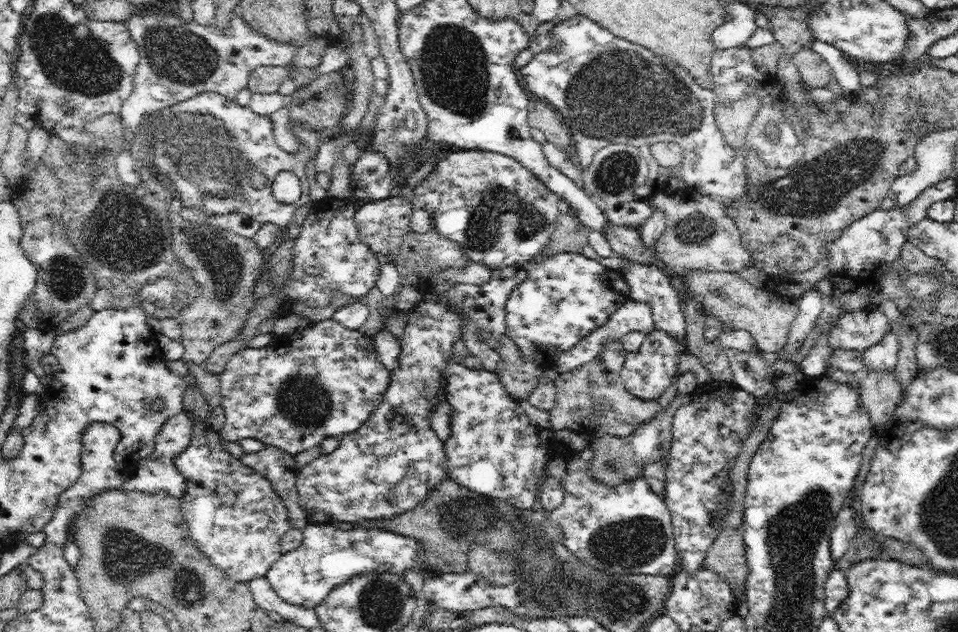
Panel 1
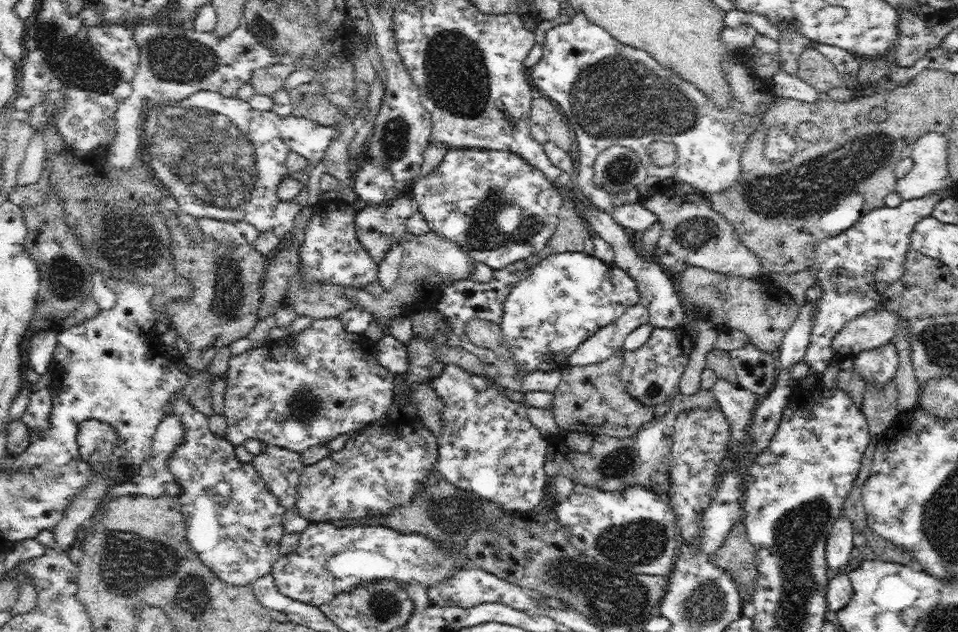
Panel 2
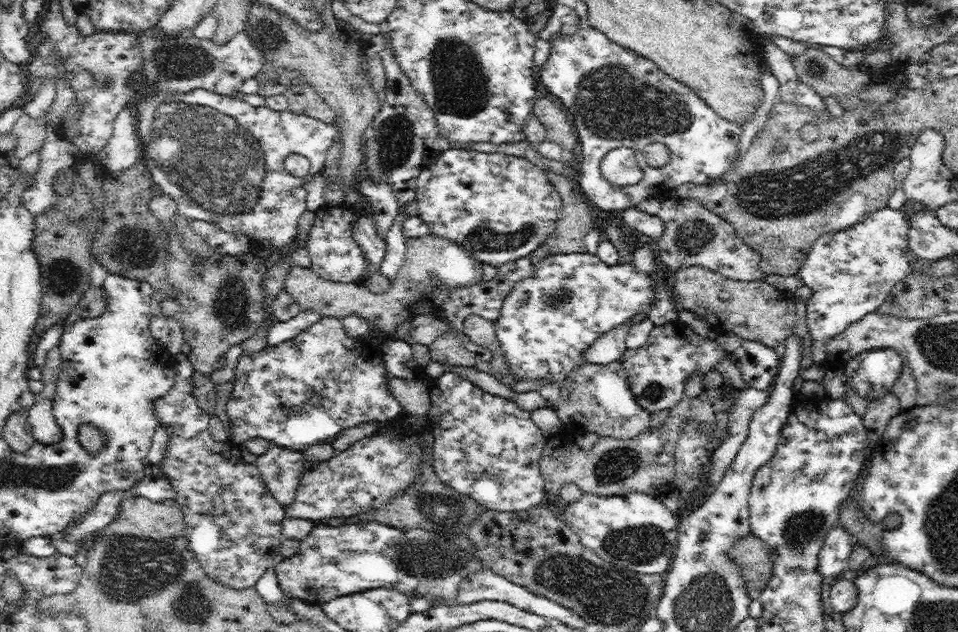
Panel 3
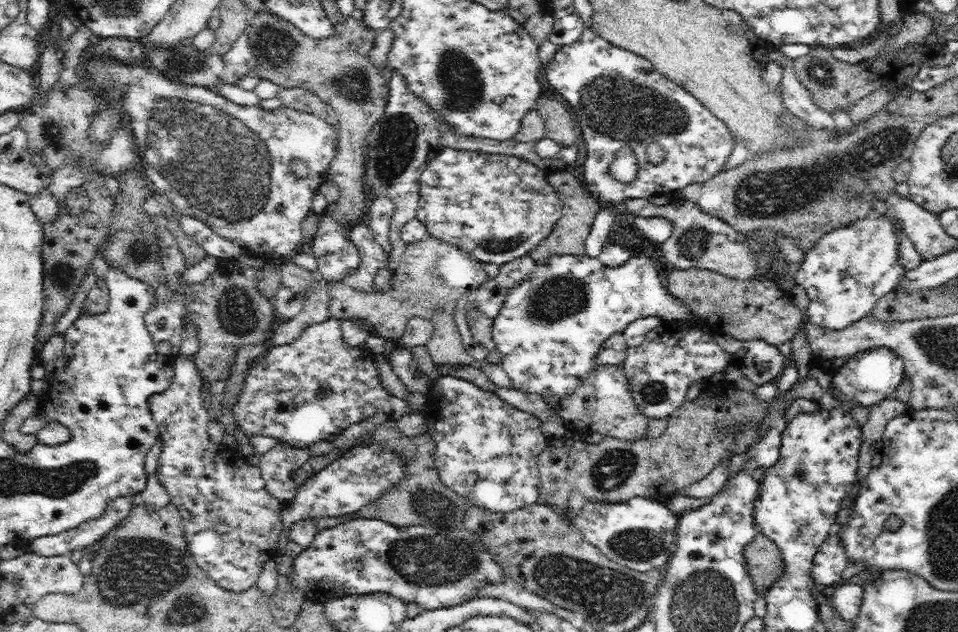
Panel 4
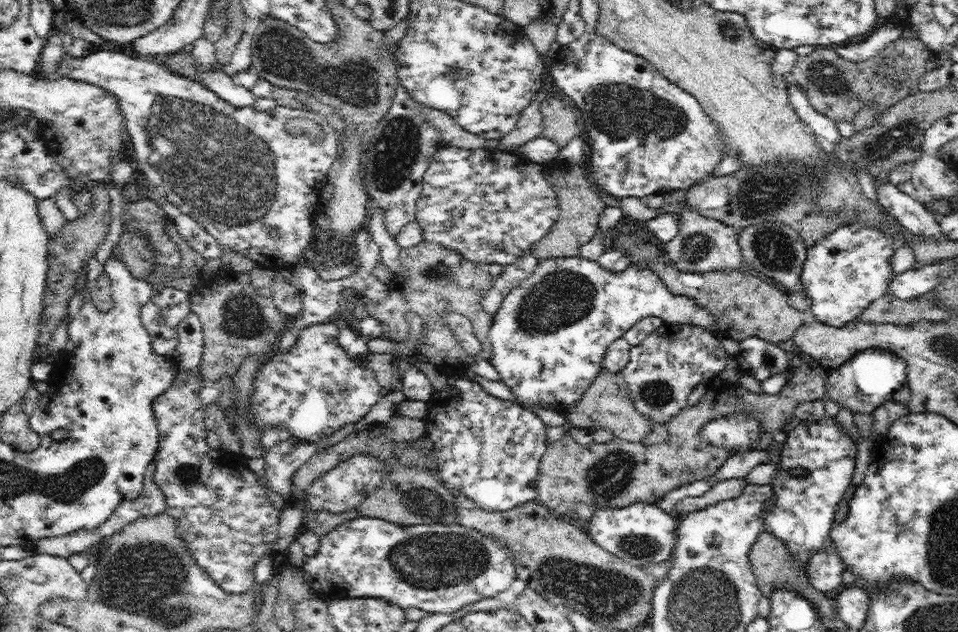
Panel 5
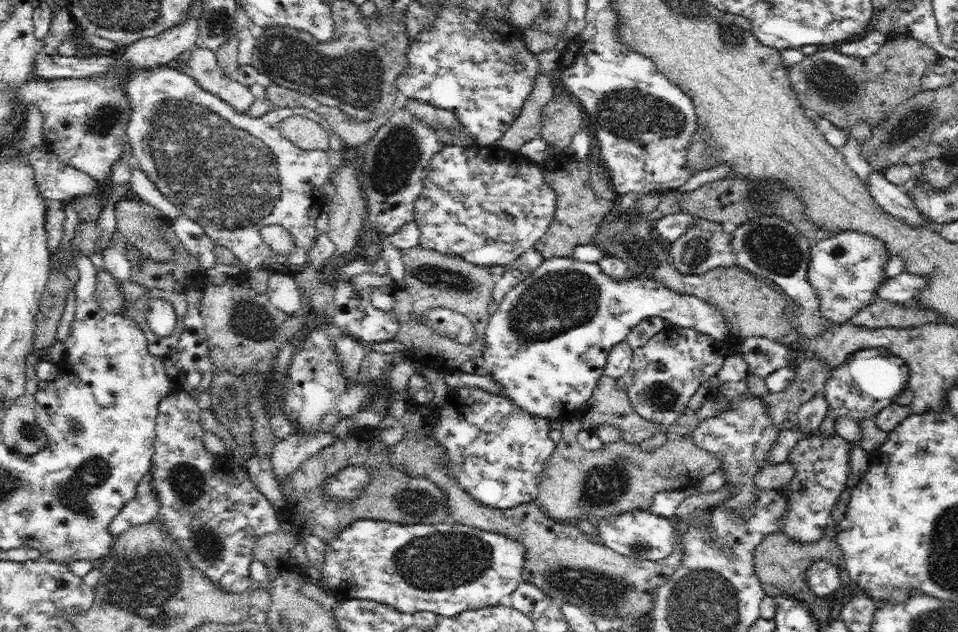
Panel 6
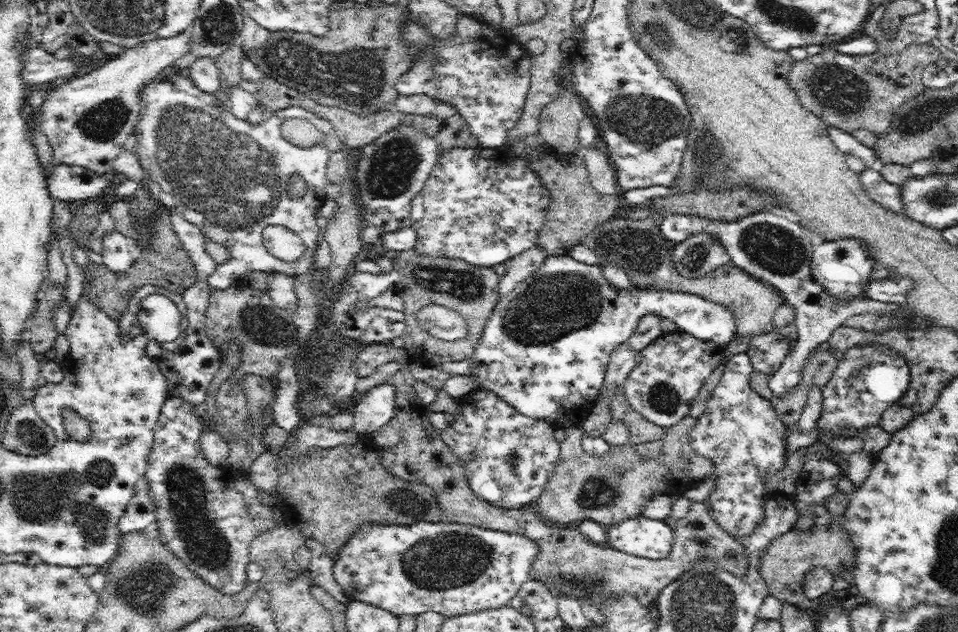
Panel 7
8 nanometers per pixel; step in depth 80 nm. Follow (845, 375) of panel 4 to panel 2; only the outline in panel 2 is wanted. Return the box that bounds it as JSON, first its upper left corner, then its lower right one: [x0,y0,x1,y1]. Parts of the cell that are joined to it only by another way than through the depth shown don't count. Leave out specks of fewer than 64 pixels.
[853,342,897,386]

